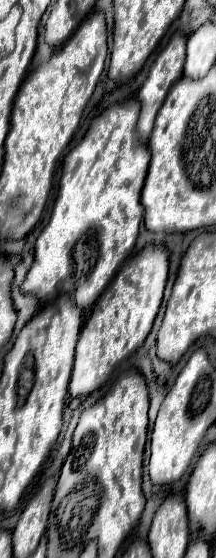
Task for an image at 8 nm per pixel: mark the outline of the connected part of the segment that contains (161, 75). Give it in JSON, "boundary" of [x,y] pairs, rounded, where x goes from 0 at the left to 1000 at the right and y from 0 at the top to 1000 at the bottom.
{"boundary":[[[815,56],[787,66],[778,81],[731,95],[667,152],[639,163],[657,199],[648,199],[630,235],[639,235],[639,246],[657,249],[657,256],[676,256],[704,238],[722,203],[741,199],[778,159],[796,156],[806,145],[824,145],[843,138],[852,102],[861,102],[861,63]]]}

